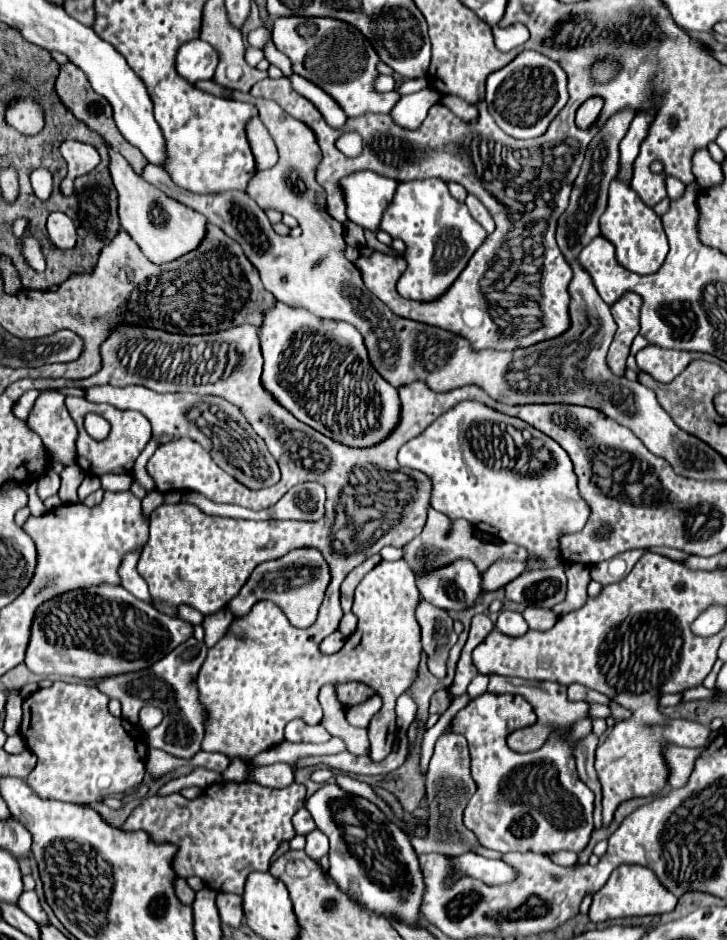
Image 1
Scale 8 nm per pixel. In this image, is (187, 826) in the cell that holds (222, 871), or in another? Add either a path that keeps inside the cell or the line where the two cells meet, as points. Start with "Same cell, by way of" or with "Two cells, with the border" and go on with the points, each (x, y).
Same cell, by way of (203, 847)

